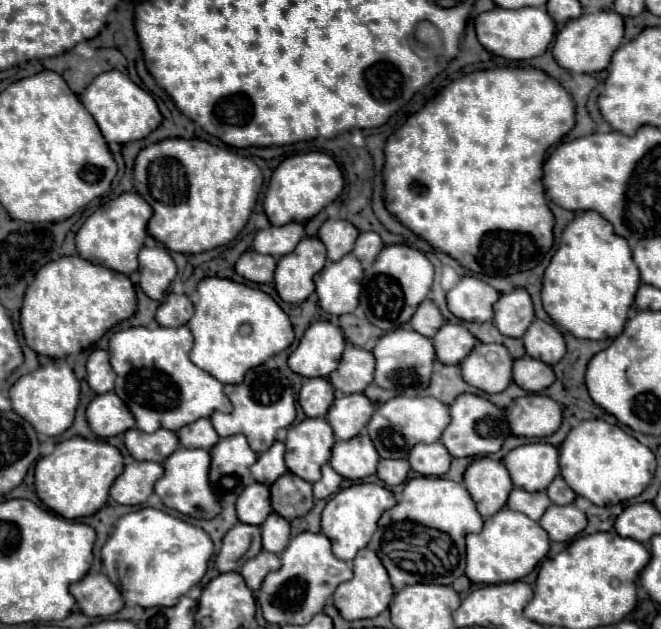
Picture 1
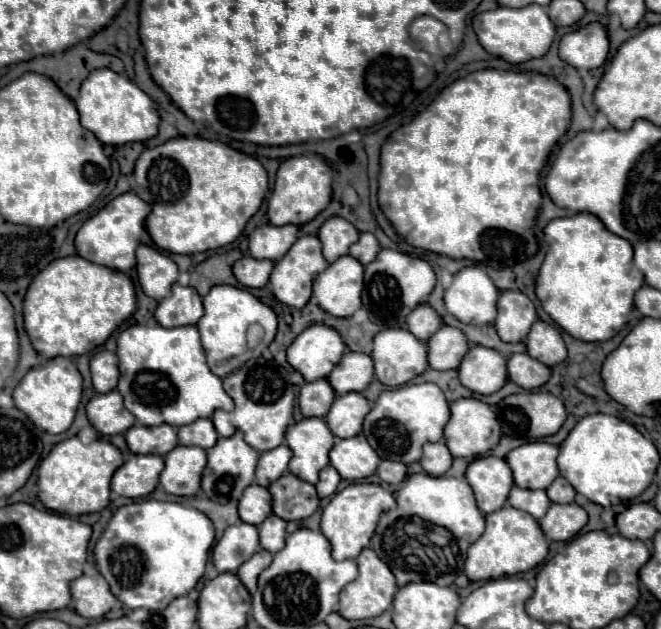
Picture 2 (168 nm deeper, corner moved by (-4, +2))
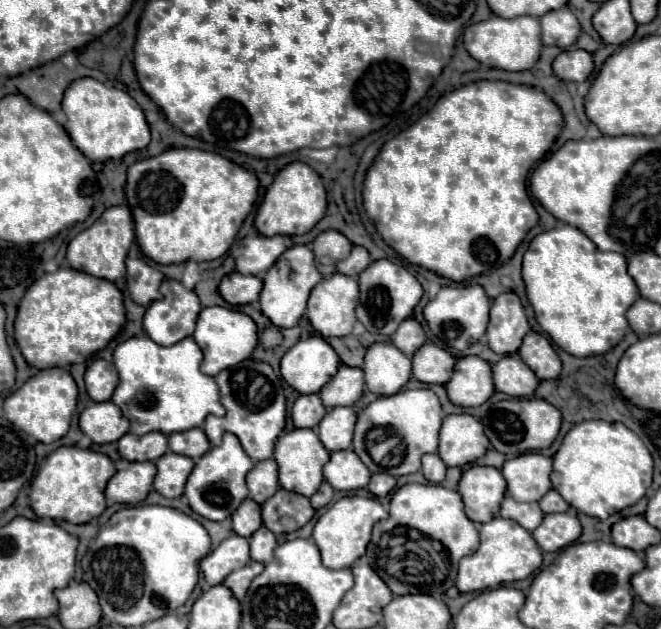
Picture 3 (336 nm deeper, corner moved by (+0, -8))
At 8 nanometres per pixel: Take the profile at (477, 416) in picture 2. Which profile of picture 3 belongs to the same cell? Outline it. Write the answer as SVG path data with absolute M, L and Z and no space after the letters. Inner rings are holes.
M449 414L439 432L439 456L447 466L465 466L489 448L481 422L471 414Z

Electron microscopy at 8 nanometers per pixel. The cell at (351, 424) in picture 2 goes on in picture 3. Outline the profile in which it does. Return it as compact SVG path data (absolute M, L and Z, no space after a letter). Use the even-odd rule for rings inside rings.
M337 406L337 408L327 410L325 418L317 426L317 434L323 446L329 452L351 448L355 422L357 422L357 412L353 408Z

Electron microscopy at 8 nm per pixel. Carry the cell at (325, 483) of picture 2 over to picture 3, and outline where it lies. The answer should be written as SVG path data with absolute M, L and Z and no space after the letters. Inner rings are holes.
M323 482L321 488L311 496L311 504L313 504L313 508L323 508L331 502L331 498L333 498L333 488L331 488L331 484Z

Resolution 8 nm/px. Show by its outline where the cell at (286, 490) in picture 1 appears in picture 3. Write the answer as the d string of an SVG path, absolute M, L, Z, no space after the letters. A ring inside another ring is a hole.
M279 488L263 506L263 524L275 534L295 532L305 526L315 510L309 498Z

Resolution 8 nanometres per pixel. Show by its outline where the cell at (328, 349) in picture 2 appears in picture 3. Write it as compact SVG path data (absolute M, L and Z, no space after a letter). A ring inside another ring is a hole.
M321 338L299 340L281 358L281 376L299 394L315 394L339 368L337 352Z

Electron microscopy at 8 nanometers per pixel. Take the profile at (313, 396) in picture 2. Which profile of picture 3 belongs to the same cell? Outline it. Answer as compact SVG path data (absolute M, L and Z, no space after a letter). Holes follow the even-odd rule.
M319 394L299 396L291 408L295 428L315 428L321 422L321 418L325 416L325 412L327 410L325 410Z

